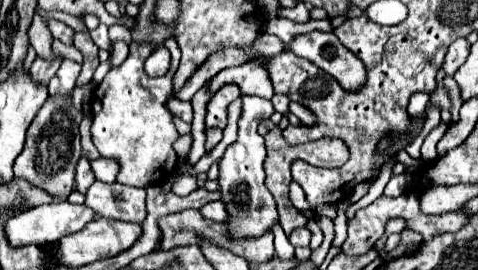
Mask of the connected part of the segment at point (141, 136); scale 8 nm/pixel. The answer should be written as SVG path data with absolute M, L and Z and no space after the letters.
M175 37L165 39L163 45L171 51L171 67L167 75L155 79L145 75L143 65L155 51L155 43L131 41L129 57L119 67L113 67L91 95L93 143L101 157L113 157L119 161L121 169L117 181L123 185L145 187L147 183L159 183L177 171L177 155L173 143L179 133L171 121L171 113L167 111L167 99L173 97L173 75L179 67L181 51Z

